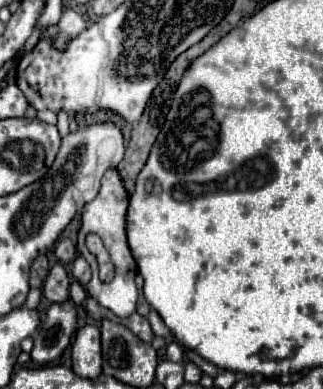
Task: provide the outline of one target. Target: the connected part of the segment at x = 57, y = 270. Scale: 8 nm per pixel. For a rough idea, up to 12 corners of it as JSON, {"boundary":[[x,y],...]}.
{"boundary":[[61,263],[49,269],[43,295],[51,303],[69,299],[67,269]]}

